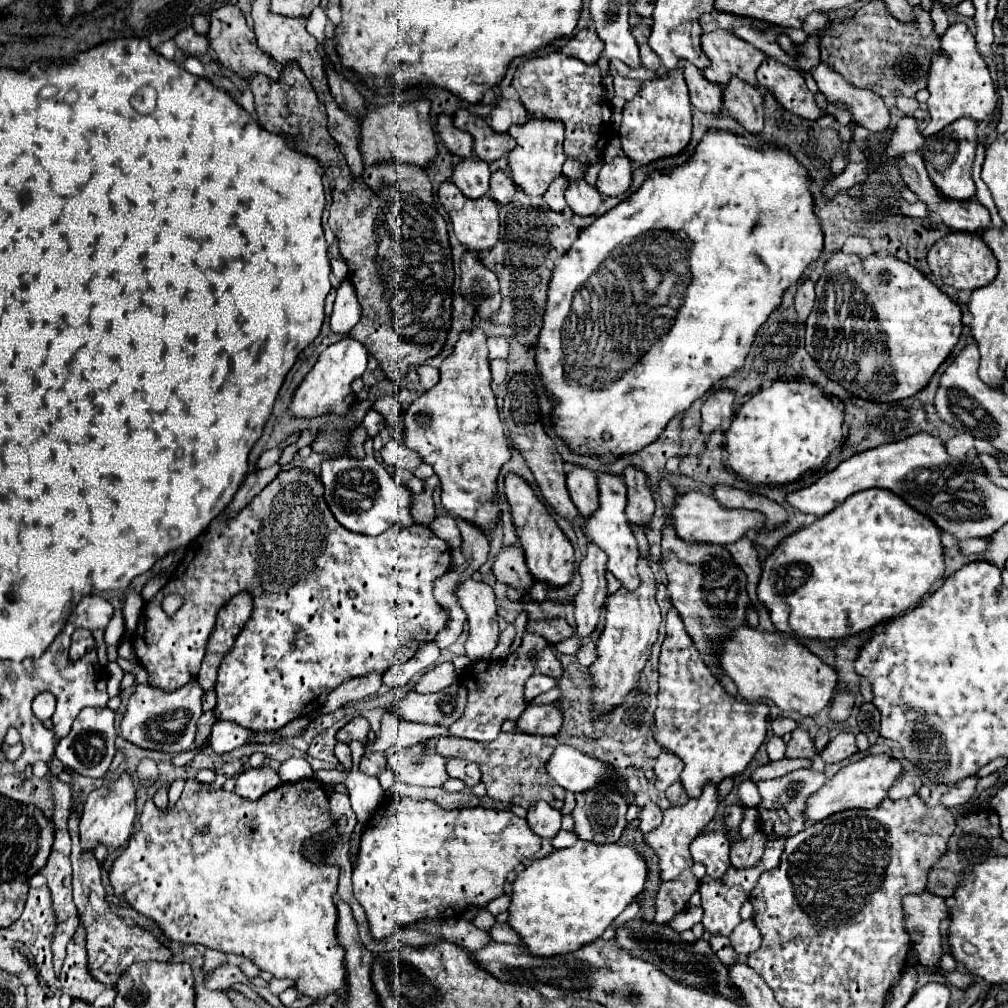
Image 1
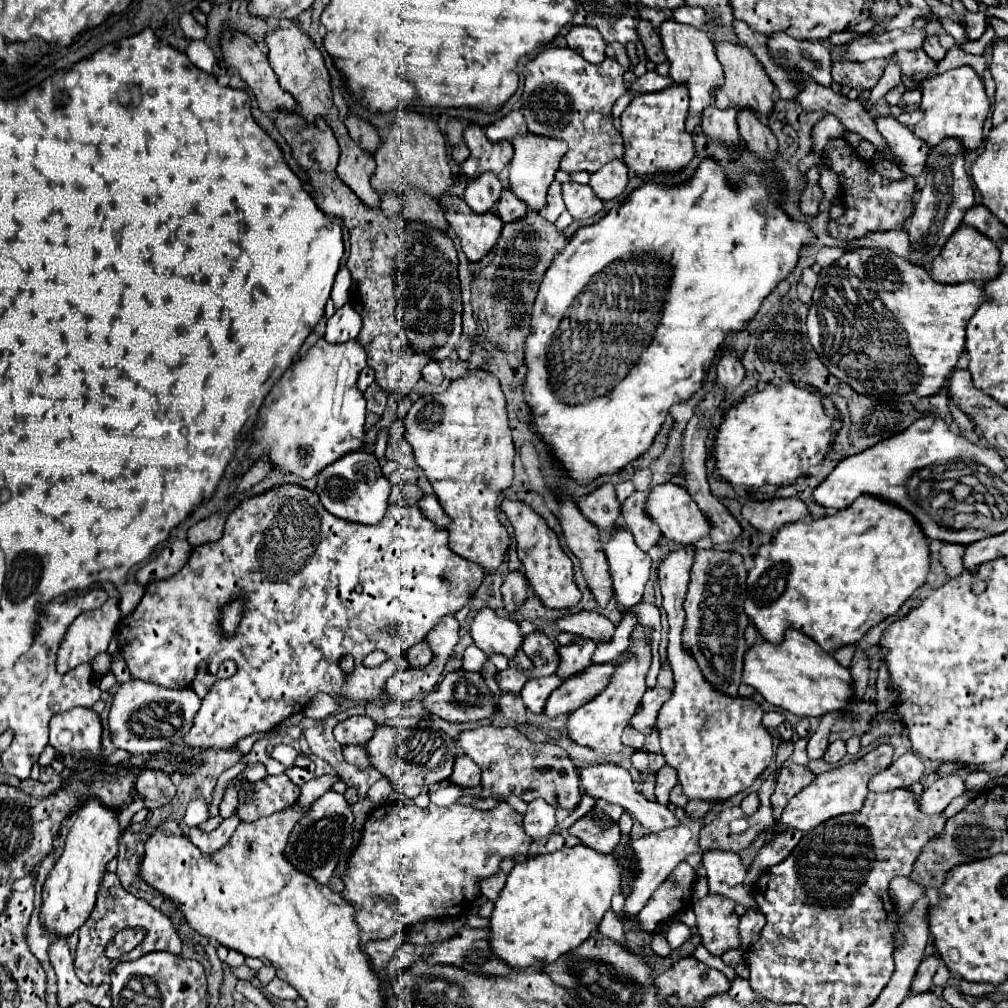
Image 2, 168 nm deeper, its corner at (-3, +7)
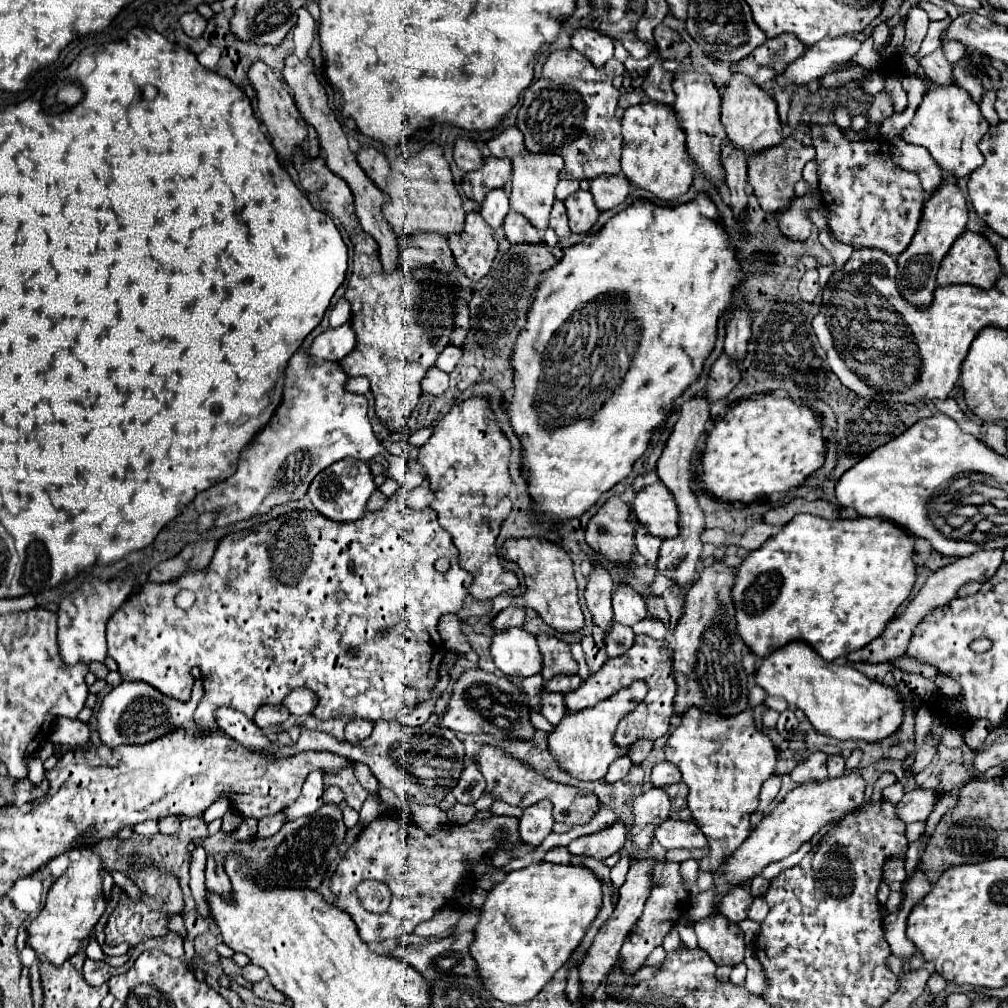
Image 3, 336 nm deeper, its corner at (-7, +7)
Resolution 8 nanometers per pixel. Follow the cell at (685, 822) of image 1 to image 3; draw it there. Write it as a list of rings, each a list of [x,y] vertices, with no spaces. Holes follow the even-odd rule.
[[[635,860],[635,862],[631,862],[631,868],[627,872],[627,880],[625,880],[625,884],[619,890],[621,892],[619,904],[615,906],[615,910],[609,916],[609,920],[599,928],[593,944],[587,948],[587,952],[583,956],[583,962],[579,966],[581,996],[593,998],[595,990],[601,986],[601,982],[605,980],[605,976],[613,970],[613,966],[617,966],[617,962],[619,962],[619,948],[621,948],[625,936],[631,932],[633,924],[639,920],[639,916],[643,912],[643,906],[645,906],[645,900],[649,898],[649,888],[651,888],[649,872],[651,872],[653,864],[655,864],[655,860]]]

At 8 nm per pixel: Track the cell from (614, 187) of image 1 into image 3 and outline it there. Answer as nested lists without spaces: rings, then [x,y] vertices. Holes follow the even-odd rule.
[[[597,176],[589,188],[599,212],[619,206],[629,194],[629,182],[623,176]]]

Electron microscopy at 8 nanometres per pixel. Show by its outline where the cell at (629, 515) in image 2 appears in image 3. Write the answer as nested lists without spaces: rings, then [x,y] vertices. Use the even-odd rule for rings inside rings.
[[[643,526],[637,528],[635,532],[635,544],[639,554],[647,560],[647,564],[655,564],[657,562],[657,554],[661,548],[661,538],[655,538],[651,534],[647,534],[647,530]]]

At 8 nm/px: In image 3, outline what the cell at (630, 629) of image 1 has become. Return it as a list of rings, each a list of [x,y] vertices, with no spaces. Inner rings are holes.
[[[633,682],[629,688],[619,690],[615,696],[607,698],[605,702],[599,702],[597,706],[587,708],[583,712],[575,712],[575,714],[565,716],[563,722],[559,722],[547,738],[547,750],[555,758],[559,768],[563,772],[569,772],[577,780],[583,780],[583,782],[603,778],[607,768],[619,756],[625,756],[625,750],[617,748],[613,744],[613,732],[617,728],[617,722],[625,714],[629,714],[637,704],[641,704],[645,694],[647,694],[645,682]]]

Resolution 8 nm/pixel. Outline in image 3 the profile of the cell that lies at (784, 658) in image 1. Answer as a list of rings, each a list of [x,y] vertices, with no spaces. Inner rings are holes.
[[[791,642],[767,656],[755,682],[769,696],[783,696],[787,704],[797,706],[813,730],[837,740],[881,742],[903,724],[903,698],[887,684],[861,674],[843,662],[825,662],[805,642]]]

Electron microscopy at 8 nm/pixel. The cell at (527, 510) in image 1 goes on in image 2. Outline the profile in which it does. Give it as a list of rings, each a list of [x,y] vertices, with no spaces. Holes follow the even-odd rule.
[[[503,500],[501,508],[507,514],[507,518],[515,530],[513,534],[517,540],[519,560],[523,562],[523,568],[525,568],[525,576],[527,576],[529,584],[533,586],[535,594],[541,598],[541,602],[547,608],[575,606],[581,600],[581,592],[573,578],[573,562],[563,552],[557,534],[547,526],[545,518],[539,516],[531,506],[517,502],[517,500]]]

